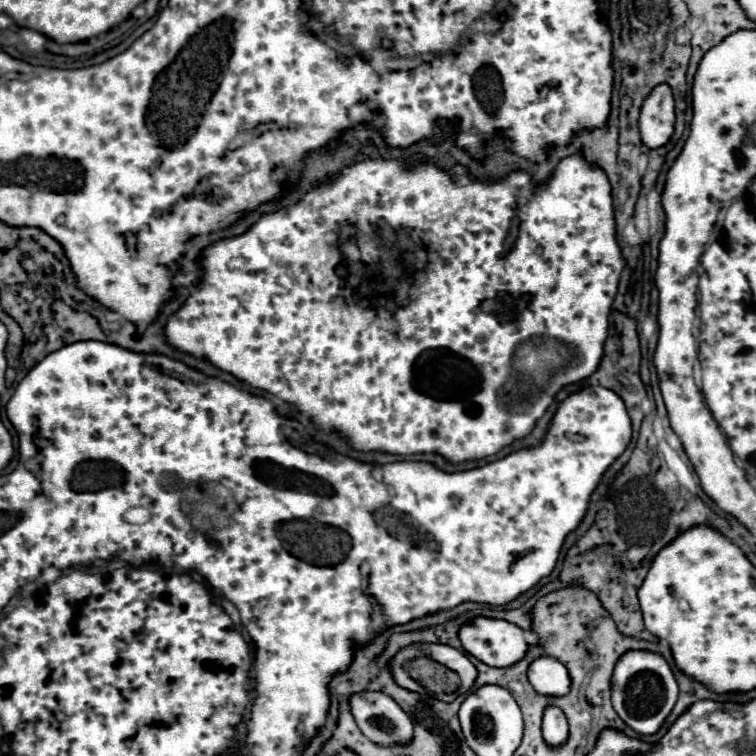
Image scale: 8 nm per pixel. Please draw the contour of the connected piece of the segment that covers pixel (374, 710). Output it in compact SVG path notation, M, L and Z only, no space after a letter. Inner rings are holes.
M382 692L352 694L350 712L362 734L376 744L408 742L412 738L412 720Z

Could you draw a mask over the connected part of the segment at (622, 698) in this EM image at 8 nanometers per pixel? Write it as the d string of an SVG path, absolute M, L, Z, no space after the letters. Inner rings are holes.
M630 650L620 656L612 674L612 706L632 730L638 734L654 734L672 712L676 698L678 684L662 654Z

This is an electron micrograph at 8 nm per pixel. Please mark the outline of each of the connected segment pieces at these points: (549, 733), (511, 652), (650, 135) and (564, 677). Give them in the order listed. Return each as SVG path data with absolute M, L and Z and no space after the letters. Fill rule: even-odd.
M554 704L544 708L542 736L550 746L558 746L558 744L566 742L566 738L568 738L568 720L566 720L564 712Z
M478 616L458 630L462 648L480 662L496 668L516 664L528 650L524 630L516 624Z
M658 84L644 100L638 128L648 148L660 148L670 140L674 132L674 96L668 84Z
M538 656L528 666L528 680L536 692L548 696L562 696L570 690L570 676L566 666L554 656Z

